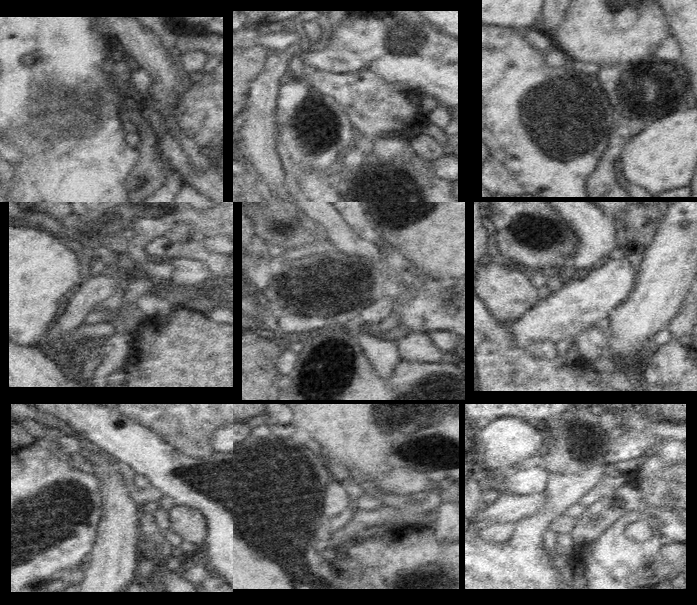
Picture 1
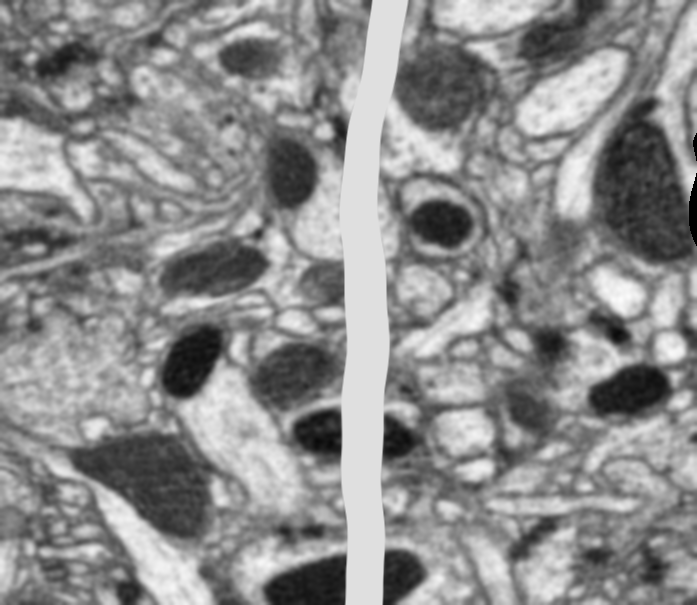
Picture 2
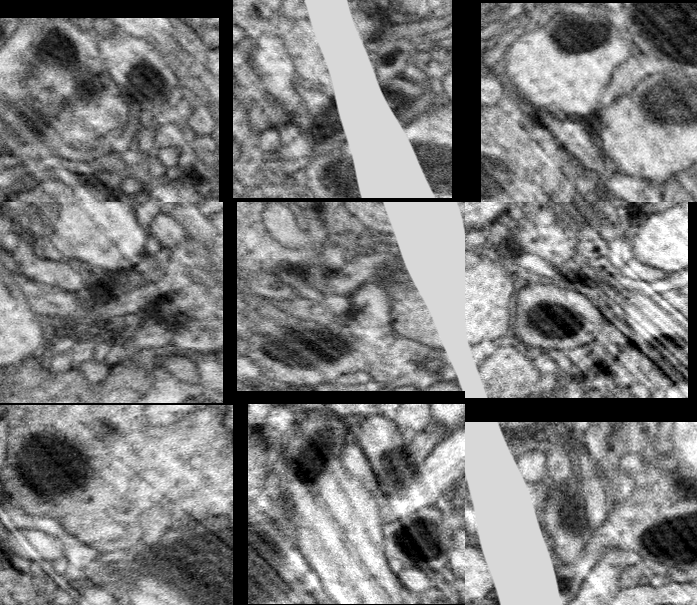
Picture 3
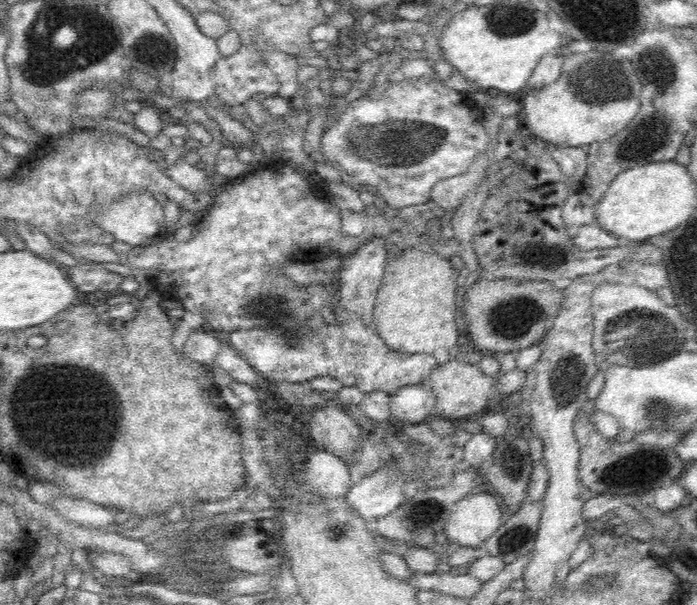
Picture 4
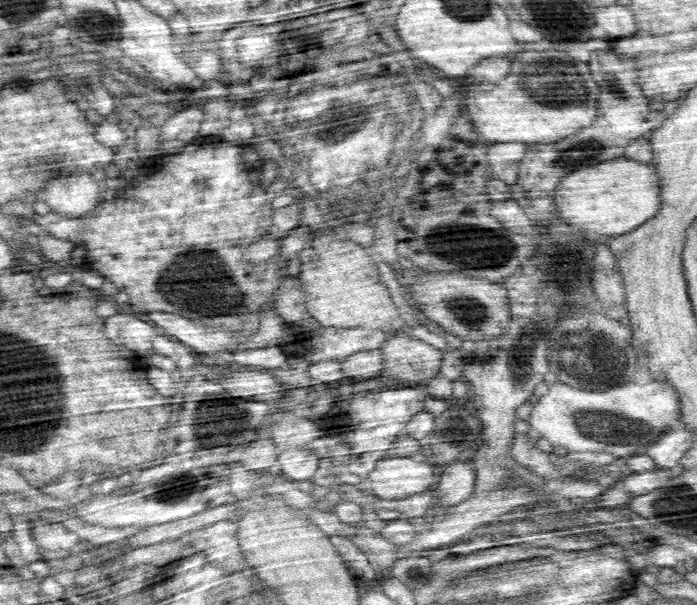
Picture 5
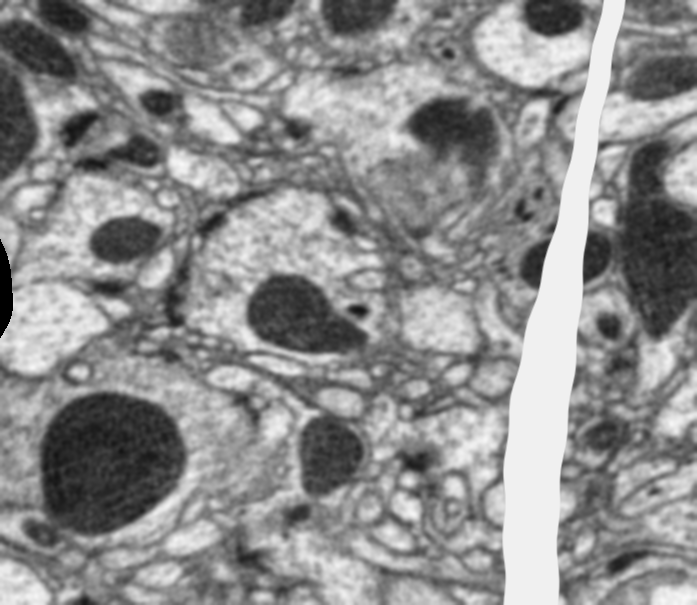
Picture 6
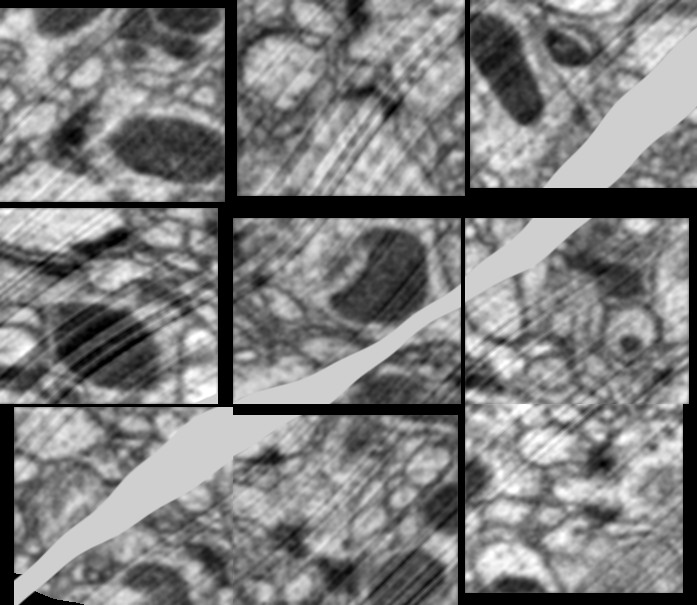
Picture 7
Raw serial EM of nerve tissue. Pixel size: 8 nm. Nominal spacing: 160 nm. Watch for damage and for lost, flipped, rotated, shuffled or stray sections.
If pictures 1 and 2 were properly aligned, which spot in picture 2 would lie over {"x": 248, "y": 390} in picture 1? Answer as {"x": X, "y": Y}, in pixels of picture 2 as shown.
{"x": 117, "y": 378}

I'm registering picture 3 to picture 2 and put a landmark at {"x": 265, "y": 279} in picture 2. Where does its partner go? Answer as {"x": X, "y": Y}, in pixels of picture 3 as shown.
{"x": 366, "y": 354}

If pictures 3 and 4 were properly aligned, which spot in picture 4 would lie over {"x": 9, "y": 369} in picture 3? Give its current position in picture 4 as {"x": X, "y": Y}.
{"x": 33, "y": 324}

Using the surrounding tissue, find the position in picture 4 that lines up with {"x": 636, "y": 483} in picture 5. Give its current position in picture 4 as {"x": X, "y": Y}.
{"x": 685, "y": 482}

